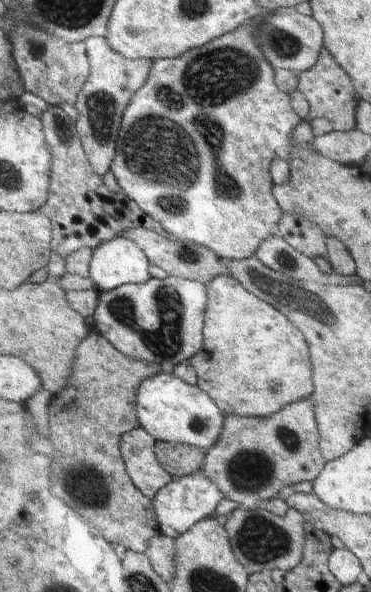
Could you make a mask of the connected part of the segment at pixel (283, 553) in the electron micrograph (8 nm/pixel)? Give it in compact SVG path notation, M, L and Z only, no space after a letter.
M237 508L230 512L224 527L226 528L228 539L230 540L230 545L237 562L242 564L250 573L265 573L275 569L290 571L302 561L305 524L304 515L291 508L282 517L271 514L271 512L265 509L255 508L247 511L243 508Z

